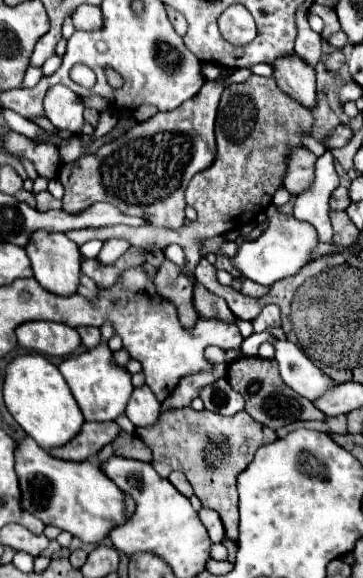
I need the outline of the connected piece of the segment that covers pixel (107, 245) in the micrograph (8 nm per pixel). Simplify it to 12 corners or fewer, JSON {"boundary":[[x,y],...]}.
{"boundary":[[104,241],[98,259],[102,265],[116,263],[126,253],[128,241]]}

